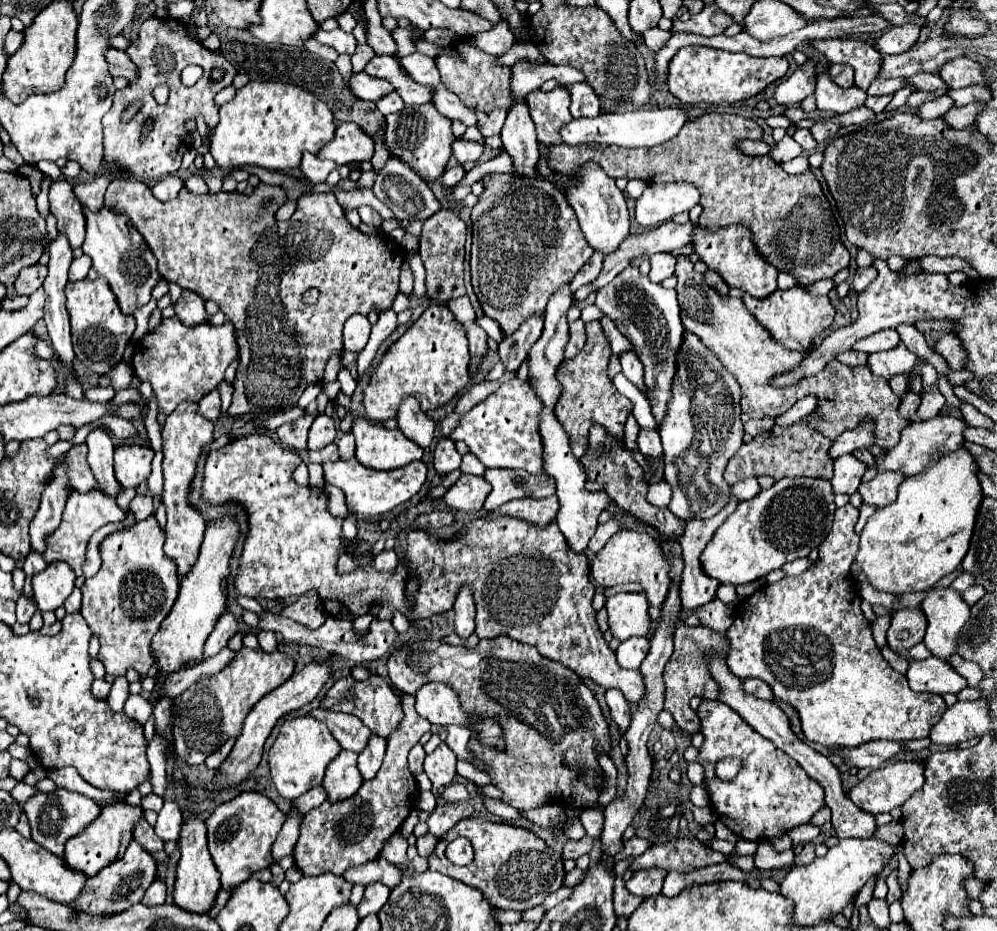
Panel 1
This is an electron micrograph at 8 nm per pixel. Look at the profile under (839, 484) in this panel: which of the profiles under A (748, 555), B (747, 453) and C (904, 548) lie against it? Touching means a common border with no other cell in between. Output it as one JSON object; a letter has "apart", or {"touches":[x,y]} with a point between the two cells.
{"A":{"touches":[832,487]},"B":{"touches":[833,470]},"C":"apart"}

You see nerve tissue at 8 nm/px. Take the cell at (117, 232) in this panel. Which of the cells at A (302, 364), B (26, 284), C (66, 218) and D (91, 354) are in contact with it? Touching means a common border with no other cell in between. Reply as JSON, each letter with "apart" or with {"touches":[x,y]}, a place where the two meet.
{"A":{"touches":[139,234]},"B":"apart","C":{"touches":[85,226]},"D":{"touches":[115,297]}}

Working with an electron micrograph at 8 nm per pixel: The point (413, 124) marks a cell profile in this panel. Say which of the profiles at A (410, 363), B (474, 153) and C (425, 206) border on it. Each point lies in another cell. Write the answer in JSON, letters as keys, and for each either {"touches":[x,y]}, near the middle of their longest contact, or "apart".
{"A":"apart","B":{"touches":[451,146]},"C":{"touches":[410,168]}}

